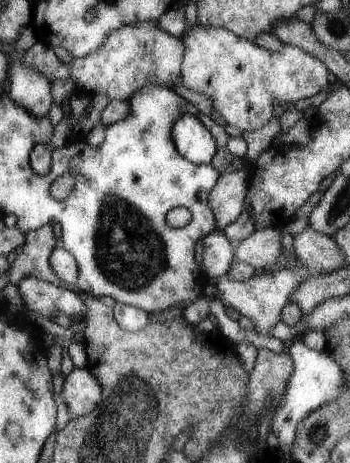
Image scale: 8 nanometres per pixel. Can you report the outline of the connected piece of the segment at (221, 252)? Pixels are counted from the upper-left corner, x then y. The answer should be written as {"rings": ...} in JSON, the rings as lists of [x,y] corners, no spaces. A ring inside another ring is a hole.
{"rings":[[[212,231],[204,237],[202,254],[203,270],[209,281],[217,284],[218,276],[225,276],[232,266],[232,256],[235,251],[223,231]]]}

